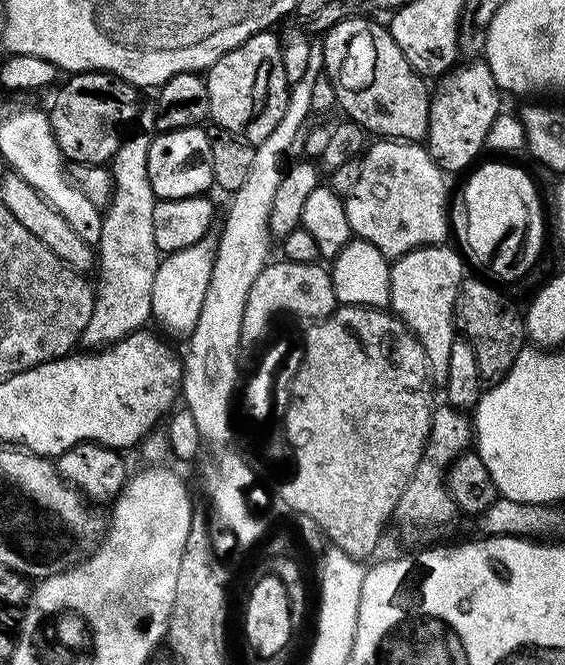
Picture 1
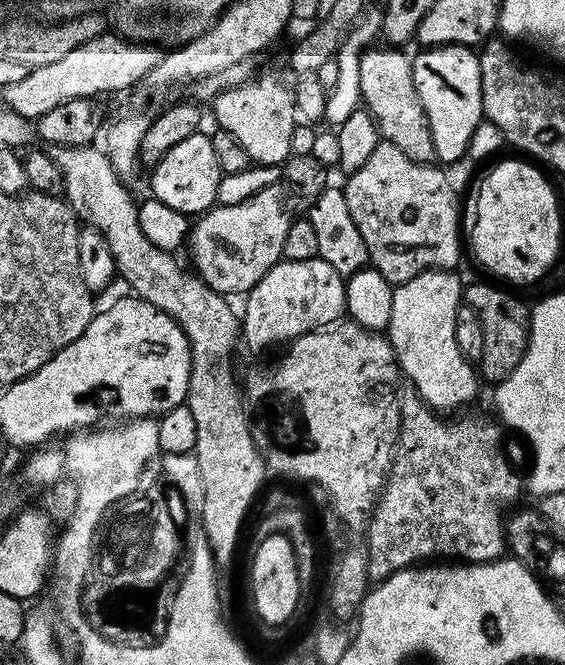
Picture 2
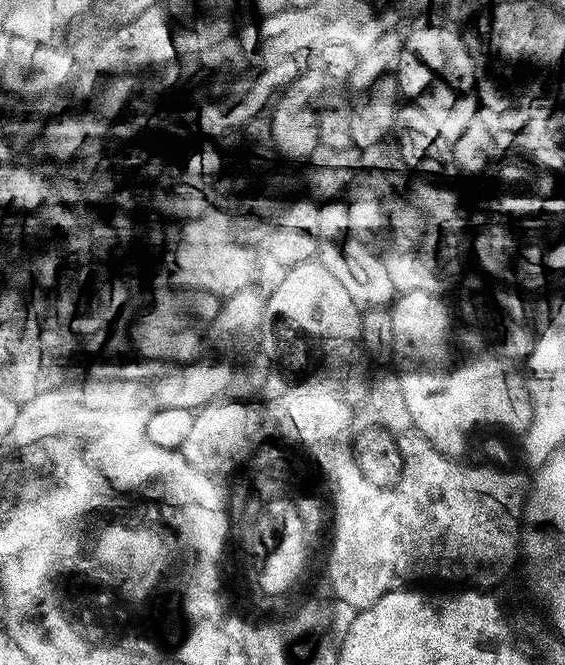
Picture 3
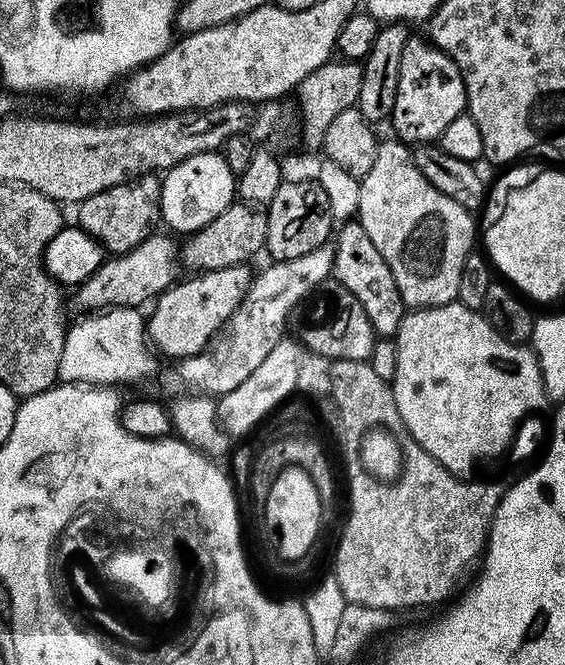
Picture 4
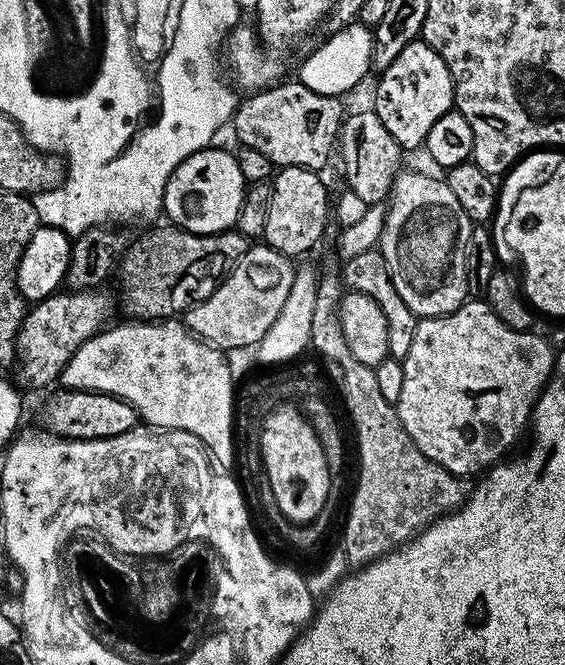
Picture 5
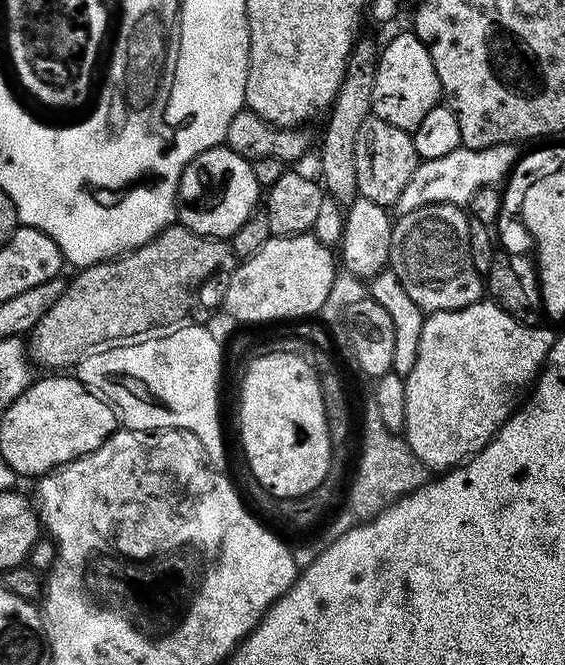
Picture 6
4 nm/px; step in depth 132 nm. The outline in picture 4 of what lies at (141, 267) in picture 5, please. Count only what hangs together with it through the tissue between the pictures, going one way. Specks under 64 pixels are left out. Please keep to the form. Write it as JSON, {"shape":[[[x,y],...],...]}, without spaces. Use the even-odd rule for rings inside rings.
{"shape":[[[234,202],[214,222],[200,228],[187,237],[188,245],[183,245],[182,260],[197,264],[200,272],[210,272],[214,268],[231,268],[233,264],[247,265],[248,260],[265,251],[268,243],[268,218],[259,207],[243,202]]]}

